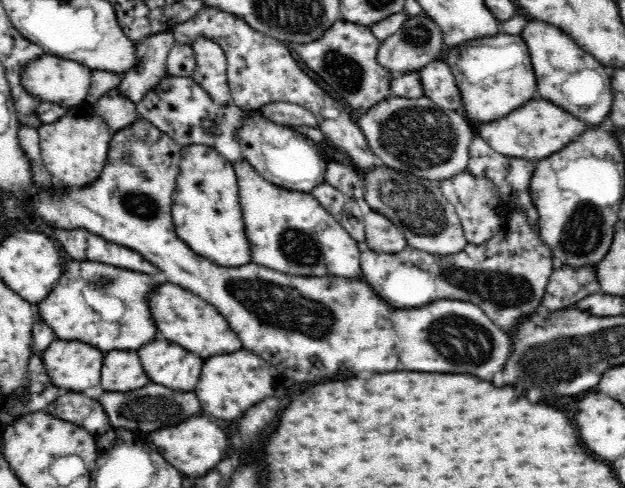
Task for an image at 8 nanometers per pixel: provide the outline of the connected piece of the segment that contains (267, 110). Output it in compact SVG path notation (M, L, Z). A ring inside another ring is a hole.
M270 103L259 108L259 114L276 124L288 126L317 126L317 118L307 108L290 103Z

